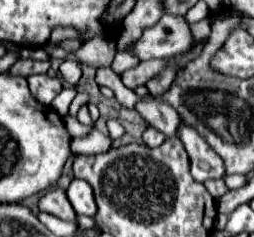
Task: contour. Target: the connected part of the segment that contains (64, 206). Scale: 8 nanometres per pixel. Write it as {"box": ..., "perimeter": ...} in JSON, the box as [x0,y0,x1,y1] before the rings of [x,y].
{"box":[38,189,76,221],"perimeter":[[[50,189],[38,203],[40,211],[50,213],[62,221],[76,221],[76,213],[66,197],[66,191],[62,189]]]}

